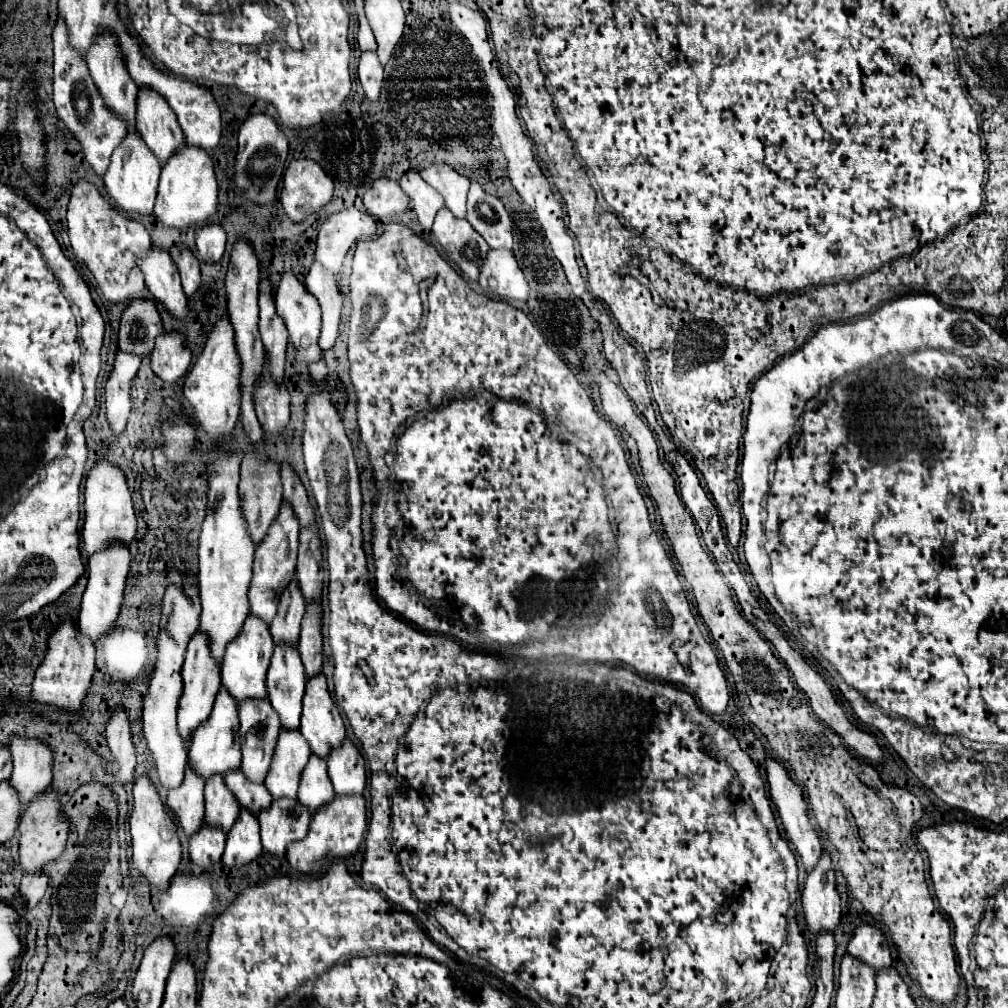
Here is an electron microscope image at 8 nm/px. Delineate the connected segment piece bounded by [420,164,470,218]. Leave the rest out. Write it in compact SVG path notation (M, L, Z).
M432 164L430 168L422 170L420 176L436 192L440 192L444 196L446 208L456 218L466 218L466 192L470 186L470 180L466 176L460 176L448 164Z

